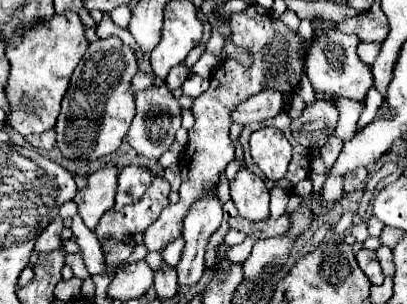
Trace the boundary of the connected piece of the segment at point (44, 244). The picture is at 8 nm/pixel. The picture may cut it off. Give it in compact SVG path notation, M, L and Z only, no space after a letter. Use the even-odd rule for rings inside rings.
M55 218L45 232L37 238L35 250L37 252L51 252L51 250L59 250L61 248L61 230L63 230L63 220Z

